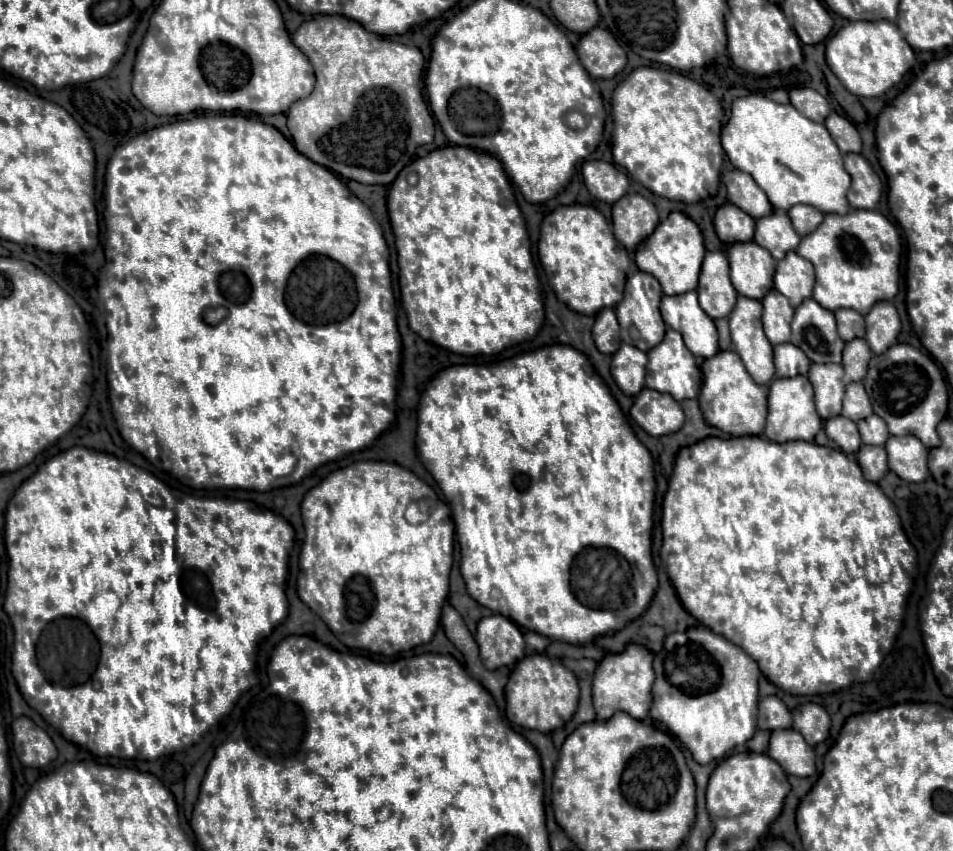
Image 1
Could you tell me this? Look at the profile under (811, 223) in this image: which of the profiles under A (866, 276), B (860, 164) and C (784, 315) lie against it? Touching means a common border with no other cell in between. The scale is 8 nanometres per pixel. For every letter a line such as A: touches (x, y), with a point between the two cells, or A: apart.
A: touches (815, 228)
B: apart
C: apart

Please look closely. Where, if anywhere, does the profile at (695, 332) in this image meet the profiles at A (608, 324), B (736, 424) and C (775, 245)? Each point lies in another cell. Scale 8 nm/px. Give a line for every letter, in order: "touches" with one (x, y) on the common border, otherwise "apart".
A: apart
B: touches (712, 355)
C: apart

